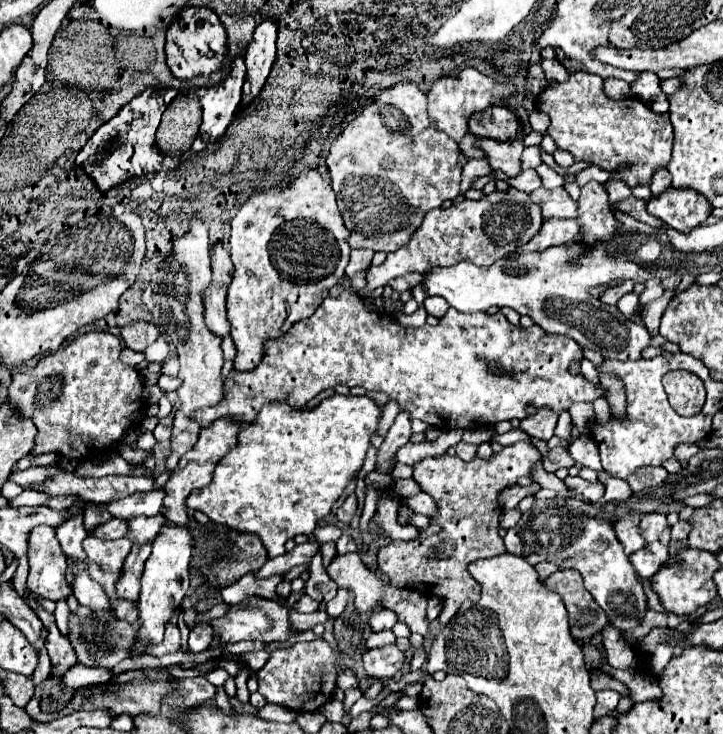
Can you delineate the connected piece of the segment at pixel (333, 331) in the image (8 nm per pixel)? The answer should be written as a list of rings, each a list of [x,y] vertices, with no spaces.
[[[339,285],[331,287],[329,297],[315,309],[309,319],[303,319],[287,331],[287,335],[279,339],[271,339],[267,343],[267,355],[263,355],[259,367],[251,371],[235,371],[225,379],[225,391],[219,405],[209,409],[199,409],[191,419],[201,425],[201,429],[209,427],[213,421],[221,417],[229,417],[241,425],[251,423],[259,409],[271,401],[289,403],[295,409],[305,407],[309,399],[319,395],[321,391],[347,385],[347,387],[363,387],[367,391],[383,391],[391,401],[399,403],[401,411],[407,411],[411,419],[421,419],[437,429],[449,431],[455,427],[489,427],[499,421],[509,419],[525,419],[533,415],[537,409],[549,405],[553,411],[561,413],[577,401],[595,401],[605,395],[601,385],[589,383],[583,375],[569,375],[569,363],[573,359],[583,359],[581,347],[565,335],[549,335],[539,325],[529,329],[517,329],[507,321],[503,313],[473,313],[465,315],[449,309],[439,325],[423,325],[423,327],[405,327],[393,323],[387,313],[371,311],[365,307],[363,299],[357,293],[351,293]]]

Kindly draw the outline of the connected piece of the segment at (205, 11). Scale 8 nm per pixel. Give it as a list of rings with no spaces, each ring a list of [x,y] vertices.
[[[185,7],[183,11],[179,11],[177,21],[173,21],[167,29],[165,55],[169,69],[177,79],[191,79],[201,73],[209,75],[213,71],[219,71],[225,53],[227,53],[227,33],[217,15],[209,7]]]

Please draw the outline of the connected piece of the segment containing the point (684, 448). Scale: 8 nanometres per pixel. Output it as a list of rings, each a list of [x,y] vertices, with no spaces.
[[[681,443],[681,445],[677,445],[677,447],[675,447],[675,455],[673,455],[673,457],[675,457],[677,461],[681,461],[681,463],[683,463],[683,461],[689,461],[697,451],[699,451],[699,447],[697,447],[697,445],[693,447],[693,445],[685,445],[685,443]]]

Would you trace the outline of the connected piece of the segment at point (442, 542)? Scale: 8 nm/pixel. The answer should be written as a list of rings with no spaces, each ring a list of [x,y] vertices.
[[[519,441],[513,445],[503,447],[499,453],[493,453],[489,459],[479,459],[475,457],[473,461],[463,461],[457,455],[439,455],[439,457],[425,457],[413,465],[413,479],[419,483],[421,491],[429,493],[435,503],[437,503],[437,515],[431,519],[427,529],[419,531],[417,539],[411,541],[391,541],[389,545],[381,547],[377,551],[377,571],[381,571],[391,585],[395,587],[407,587],[413,591],[421,591],[421,595],[427,597],[439,597],[443,601],[441,615],[437,617],[441,625],[445,625],[461,607],[461,603],[469,597],[471,601],[479,601],[479,585],[473,581],[467,573],[467,565],[477,559],[485,557],[495,557],[505,553],[505,543],[503,537],[499,535],[499,517],[501,517],[501,507],[499,507],[499,493],[505,487],[511,487],[517,483],[519,477],[529,475],[531,467],[535,463],[541,463],[541,453],[527,441]]]

